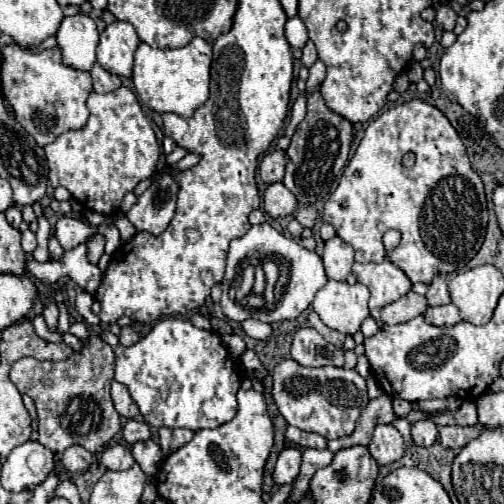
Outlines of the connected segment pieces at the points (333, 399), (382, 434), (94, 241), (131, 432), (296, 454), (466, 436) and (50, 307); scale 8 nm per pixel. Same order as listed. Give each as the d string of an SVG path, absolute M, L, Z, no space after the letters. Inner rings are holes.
M294 359L282 361L274 371L274 403L284 415L288 425L294 425L302 431L318 433L326 439L346 437L354 431L360 411L368 405L370 397L366 391L366 381L354 369L338 367L304 367Z
M378 425L368 449L378 465L390 465L404 455L404 439L394 425Z
M96 235L96 237L88 239L88 243L86 243L87 255L88 260L92 264L97 264L102 257L102 253L104 253L104 243L106 243L106 239L104 239L102 235Z
M130 419L126 425L124 425L124 439L126 443L134 445L136 441L146 441L150 439L150 425L144 423L144 421L136 421L136 419Z
M286 447L280 455L278 455L278 461L276 461L276 467L274 467L274 483L276 485L284 485L284 483L292 483L298 473L300 473L300 449L296 447Z
M458 425L440 427L440 443L444 447L450 447L450 449L458 451L464 445L468 445L470 441L474 441L480 433L482 433L480 425L474 425L474 427L458 427Z
M48 303L44 307L44 321L46 321L50 331L56 331L56 325L58 325L58 307L56 307L56 303Z

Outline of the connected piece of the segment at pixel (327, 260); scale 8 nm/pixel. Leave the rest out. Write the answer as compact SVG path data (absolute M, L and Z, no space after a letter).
M334 237L334 239L326 241L322 261L324 261L328 279L346 281L352 271L352 265L354 265L354 249L348 243L340 241L340 237Z

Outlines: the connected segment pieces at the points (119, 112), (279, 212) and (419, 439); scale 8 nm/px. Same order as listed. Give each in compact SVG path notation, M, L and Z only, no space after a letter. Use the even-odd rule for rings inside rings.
M128 87L104 95L90 93L88 109L90 119L84 129L62 133L54 143L44 147L50 167L48 179L52 187L66 187L86 209L112 215L112 211L120 209L122 197L128 191L154 175L160 145L136 95Z
M270 183L264 191L264 209L270 217L286 217L292 211L296 211L298 201L296 197L282 185L282 183Z
M426 419L426 421L416 421L412 425L412 439L416 445L432 445L436 441L436 435L438 435L438 427L434 425L434 421Z

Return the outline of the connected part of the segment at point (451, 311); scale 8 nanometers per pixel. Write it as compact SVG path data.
M448 303L448 305L442 305L442 307L428 307L426 313L424 313L424 319L430 323L430 325L438 325L438 327L452 327L456 323L460 323L460 313L458 313L458 307Z

